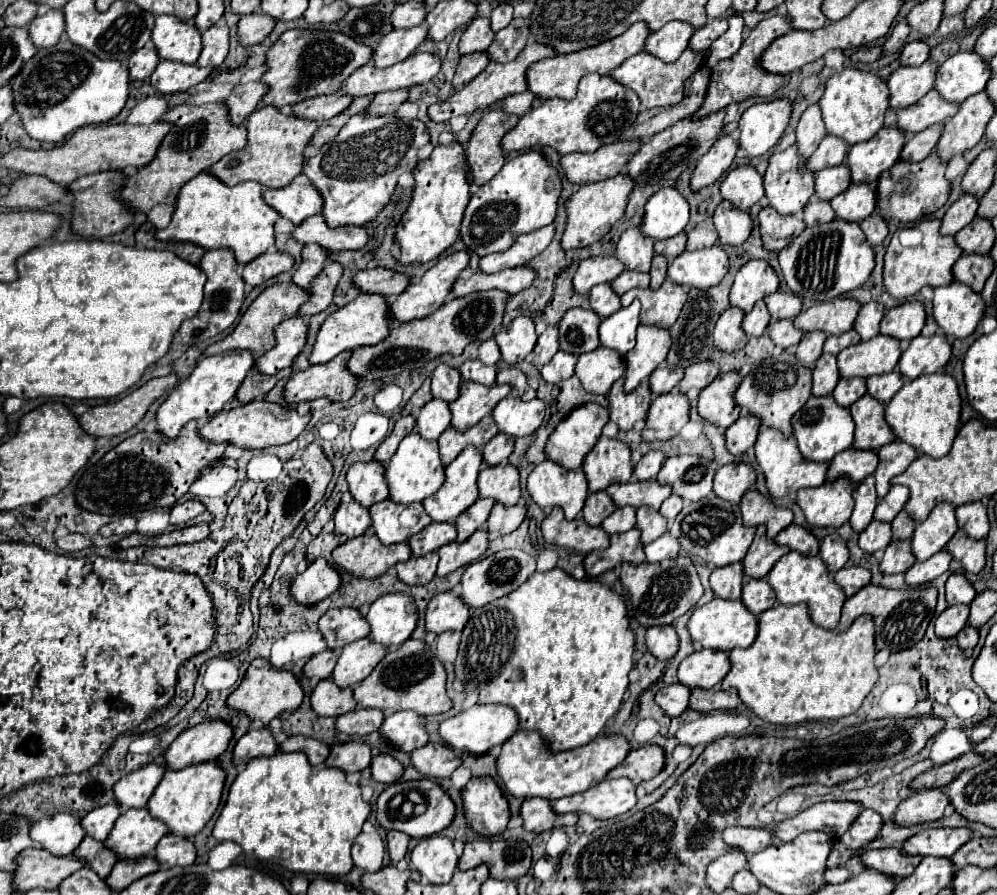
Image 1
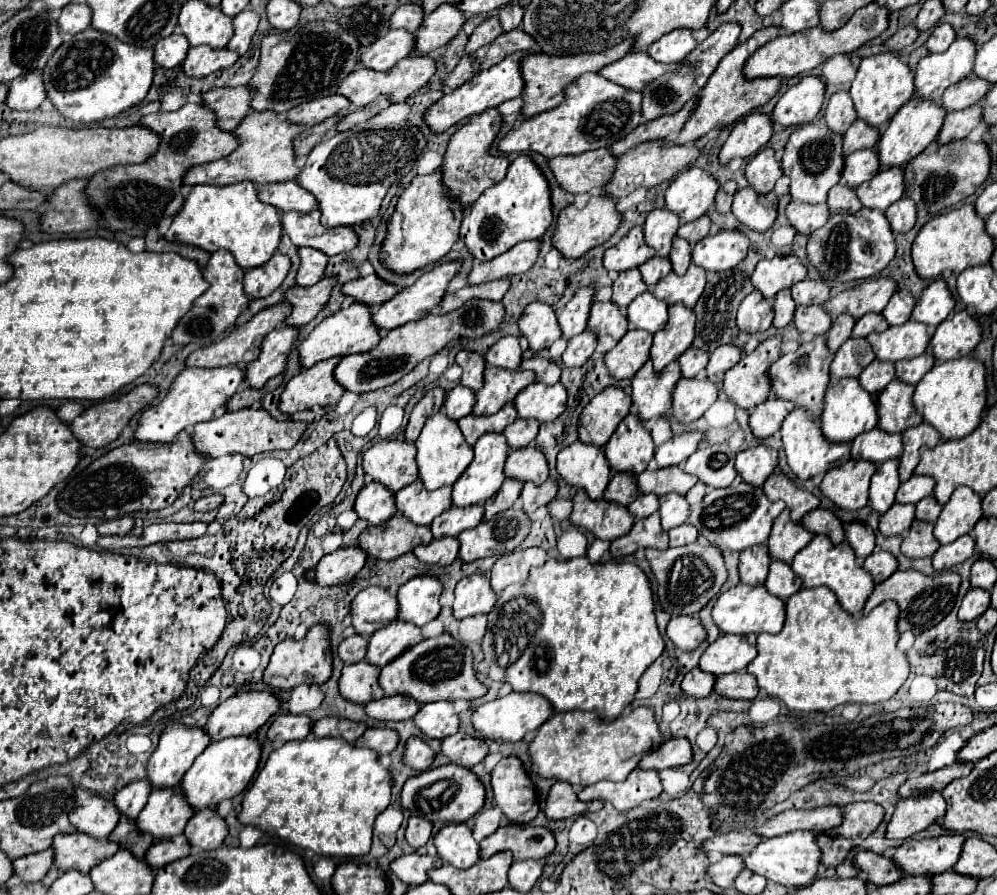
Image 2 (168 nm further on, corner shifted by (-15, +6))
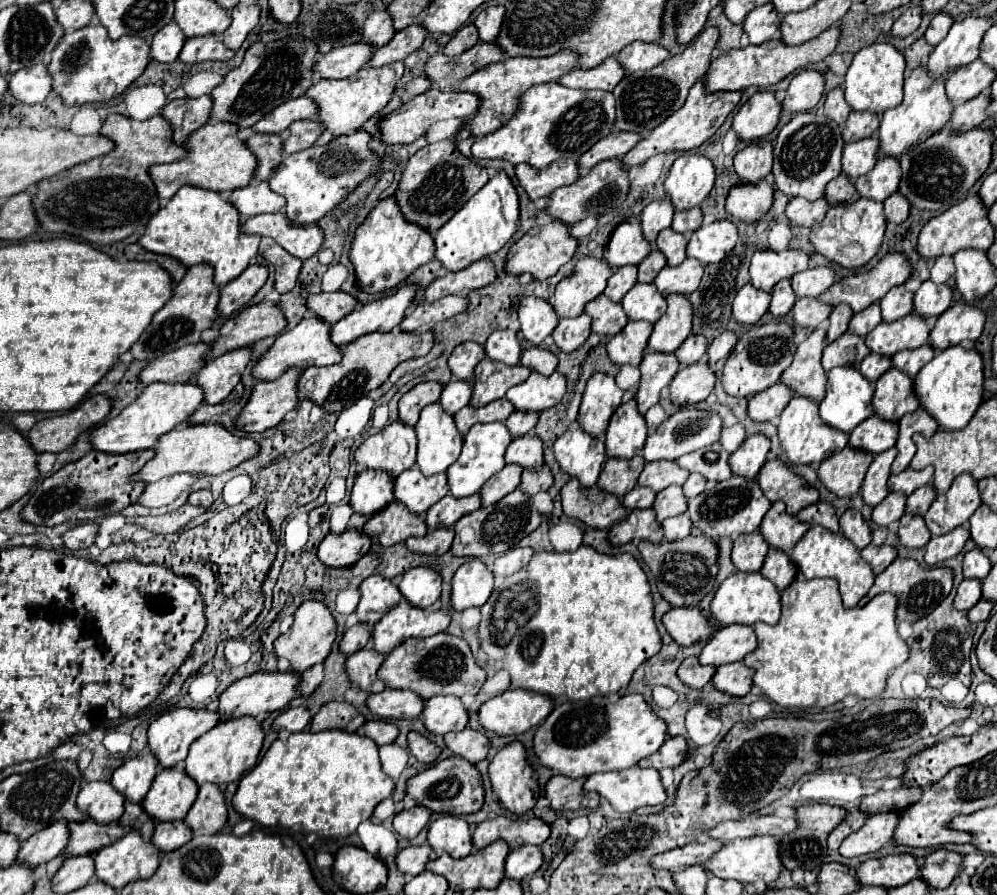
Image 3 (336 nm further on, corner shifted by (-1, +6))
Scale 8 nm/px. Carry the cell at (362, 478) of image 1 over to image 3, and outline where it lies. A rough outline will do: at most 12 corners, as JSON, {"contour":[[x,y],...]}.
{"contour":[[393,421],[355,451],[361,467],[397,477],[415,463],[417,435]]}

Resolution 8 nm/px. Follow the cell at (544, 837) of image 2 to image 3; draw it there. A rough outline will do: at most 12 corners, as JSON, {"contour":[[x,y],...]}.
{"contour":[[497,815],[477,825],[473,845],[483,849],[497,839],[511,849],[541,845],[551,827]]}

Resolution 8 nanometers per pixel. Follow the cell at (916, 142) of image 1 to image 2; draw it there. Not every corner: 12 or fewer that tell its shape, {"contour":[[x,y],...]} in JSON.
{"contour":[[981,105],[947,113],[935,143],[947,145],[981,121]]}

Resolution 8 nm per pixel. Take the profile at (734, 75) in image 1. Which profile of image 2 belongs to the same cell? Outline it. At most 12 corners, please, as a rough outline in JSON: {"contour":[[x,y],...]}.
{"contour":[[771,25],[737,43],[669,145],[697,141],[765,105],[779,77],[743,77],[747,59],[781,35]]}

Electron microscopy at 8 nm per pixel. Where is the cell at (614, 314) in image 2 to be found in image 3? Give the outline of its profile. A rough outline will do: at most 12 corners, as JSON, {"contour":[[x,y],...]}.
{"contour":[[607,295],[585,307],[593,331],[617,335],[629,321],[623,307]]}

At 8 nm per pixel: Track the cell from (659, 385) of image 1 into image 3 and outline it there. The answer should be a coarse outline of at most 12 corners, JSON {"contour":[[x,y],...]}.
{"contour":[[689,335],[675,351],[681,367],[705,357],[707,339]]}

